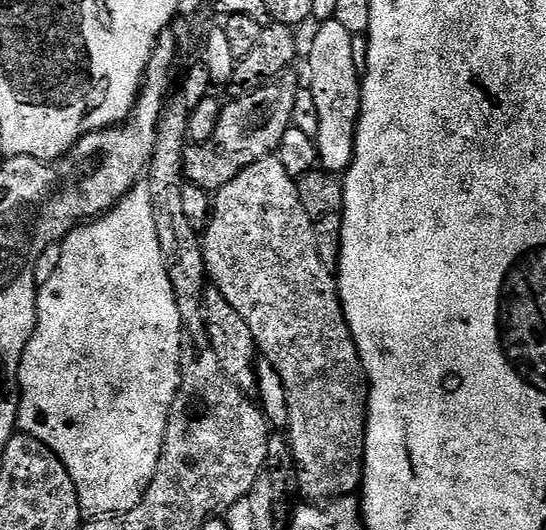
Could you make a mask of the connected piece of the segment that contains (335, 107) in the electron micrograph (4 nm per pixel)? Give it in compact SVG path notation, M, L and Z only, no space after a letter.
M334 18L324 20L318 25L315 37L311 40L311 49L306 49L307 68L311 71L309 87L313 102L317 102L319 134L315 144L319 147L319 164L322 171L336 174L346 173L355 157L355 135L359 125L361 110L361 68L355 63L353 36L341 22Z

